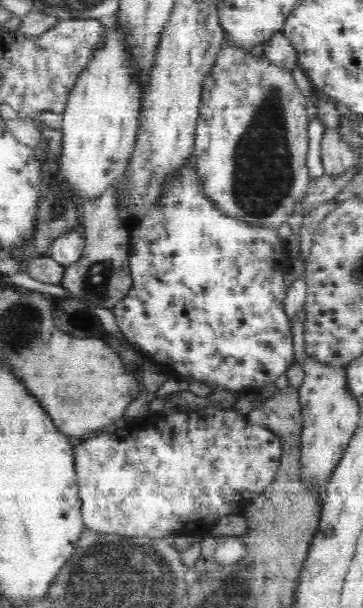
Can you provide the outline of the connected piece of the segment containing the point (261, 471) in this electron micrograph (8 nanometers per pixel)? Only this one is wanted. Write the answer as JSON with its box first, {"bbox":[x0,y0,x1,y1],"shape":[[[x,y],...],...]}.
{"bbox":[74,407,282,539],"shape":[[[209,407],[209,409],[199,409],[199,411],[187,413],[174,413],[165,416],[157,421],[157,425],[147,425],[141,433],[145,433],[145,441],[125,440],[121,436],[110,437],[103,430],[89,435],[89,441],[83,445],[75,447],[74,467],[79,475],[78,499],[81,500],[81,513],[83,523],[87,528],[95,532],[116,534],[117,536],[145,536],[157,537],[157,539],[167,539],[170,535],[196,535],[204,533],[219,518],[238,514],[243,510],[245,499],[253,499],[259,496],[266,487],[273,483],[274,477],[279,467],[282,454],[279,439],[269,431],[269,429],[255,424],[245,423],[241,415],[235,415],[231,409],[221,409],[221,407]]]}

